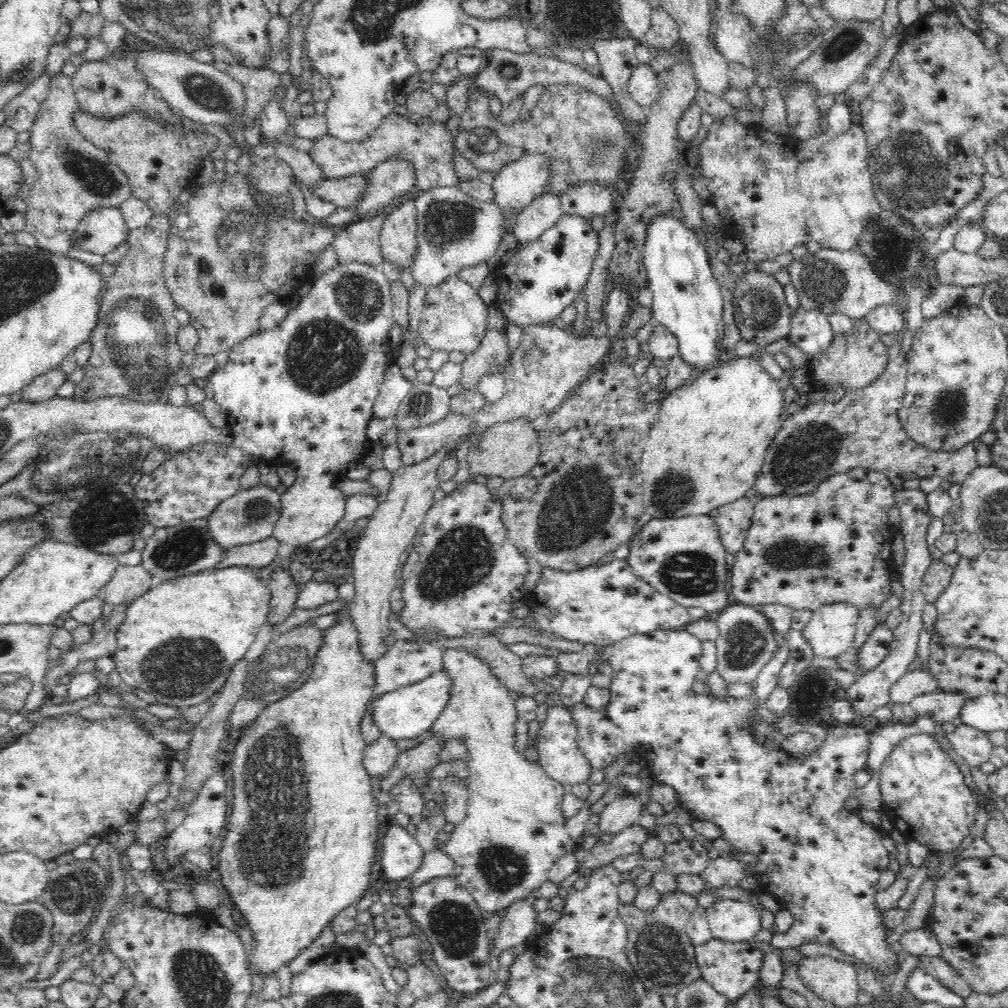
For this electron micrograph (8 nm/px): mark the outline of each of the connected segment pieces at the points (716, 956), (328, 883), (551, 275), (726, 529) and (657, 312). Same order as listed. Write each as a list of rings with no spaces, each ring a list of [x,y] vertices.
[[[713,938],[710,942],[695,948],[695,959],[701,979],[730,1002],[742,998],[760,977],[763,953],[752,943],[722,942]]]
[[[348,614],[332,628],[324,629],[324,644],[316,654],[313,670],[306,678],[306,682],[284,695],[281,700],[275,700],[267,705],[254,722],[243,728],[242,734],[235,746],[232,762],[234,781],[234,810],[227,822],[227,832],[222,848],[219,851],[220,882],[226,888],[228,900],[234,906],[234,910],[240,912],[242,920],[251,932],[251,947],[245,950],[245,968],[251,976],[270,978],[274,976],[282,966],[288,965],[302,950],[306,950],[320,938],[322,930],[330,925],[330,922],[348,906],[357,904],[364,896],[371,893],[370,886],[374,882],[374,860],[380,856],[378,838],[380,838],[380,817],[378,815],[378,802],[372,793],[372,775],[368,773],[364,764],[363,748],[365,745],[364,735],[360,726],[360,719],[371,699],[374,686],[374,667],[366,665],[357,650],[357,632]]]
[[[562,213],[538,240],[519,246],[510,264],[496,270],[493,278],[500,288],[494,303],[514,324],[548,323],[578,298],[578,292],[588,282],[599,248],[599,235],[592,228],[590,218]]]
[[[747,497],[739,498],[727,505],[712,510],[723,539],[727,553],[736,554],[744,547],[752,527],[755,500]]]
[[[656,216],[648,228],[643,252],[643,263],[647,270],[647,287],[653,292],[653,318],[670,331],[677,339],[677,356],[693,371],[694,377],[708,374],[726,361],[724,336],[727,324],[724,321],[724,297],[714,269],[711,267],[705,246],[697,239],[692,228],[673,216]]]

